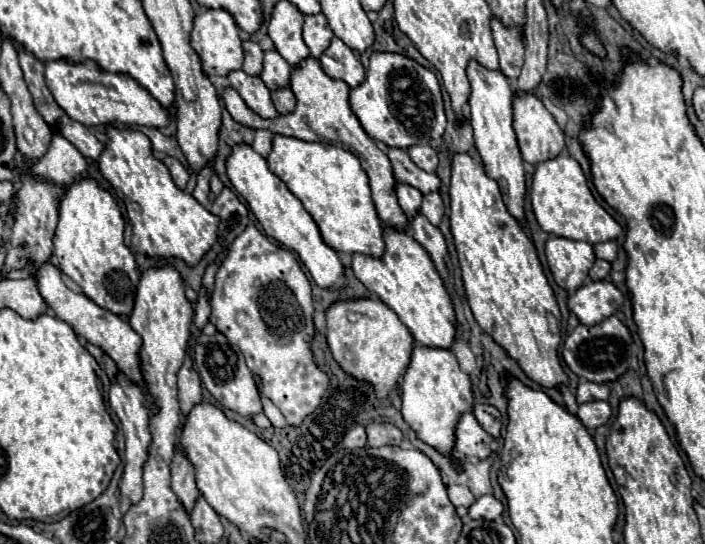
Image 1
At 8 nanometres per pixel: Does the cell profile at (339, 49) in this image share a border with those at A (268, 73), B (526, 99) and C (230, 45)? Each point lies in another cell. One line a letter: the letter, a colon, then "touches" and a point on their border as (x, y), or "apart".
A: apart
B: apart
C: apart

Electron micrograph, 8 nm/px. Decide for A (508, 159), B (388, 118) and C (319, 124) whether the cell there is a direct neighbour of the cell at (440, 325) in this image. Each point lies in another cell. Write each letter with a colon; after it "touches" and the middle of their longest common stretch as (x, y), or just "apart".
A: apart
B: apart
C: touches (395, 229)

